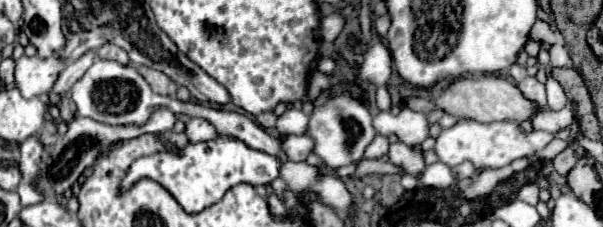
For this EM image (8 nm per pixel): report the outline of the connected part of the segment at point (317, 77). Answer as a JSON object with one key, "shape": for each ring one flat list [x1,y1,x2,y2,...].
{"shape":[[314,72,310,76,310,84,308,84,308,96,310,96,310,100,316,100,318,94,322,90,326,90,326,88,330,88,330,78,326,74,322,74,322,72]]}

